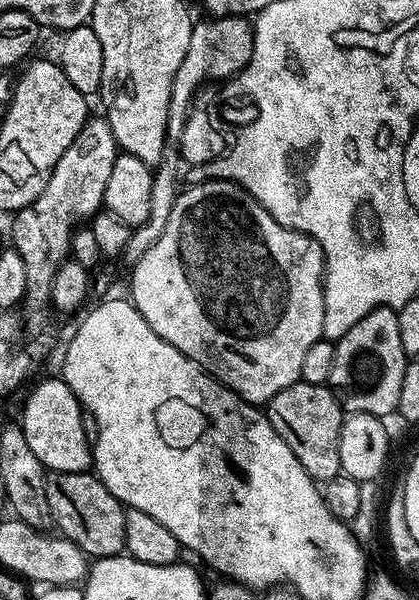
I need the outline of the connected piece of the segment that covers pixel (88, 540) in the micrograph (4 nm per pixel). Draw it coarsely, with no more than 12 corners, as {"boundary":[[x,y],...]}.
{"boundary":[[52,471],[52,524],[92,560],[124,554],[127,511],[99,476]]}

